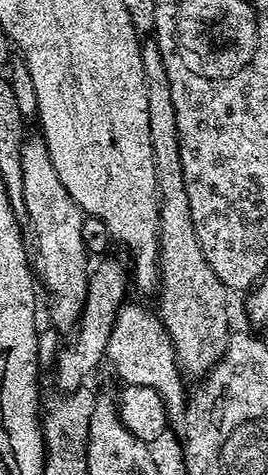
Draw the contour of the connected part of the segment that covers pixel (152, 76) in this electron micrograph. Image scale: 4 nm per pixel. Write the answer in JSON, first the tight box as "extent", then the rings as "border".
{"extent":[140,38,230,377],"border":[[[145,38],[141,42],[140,52],[142,53],[142,73],[144,74],[144,84],[146,85],[146,109],[150,113],[150,149],[154,149],[154,173],[156,174],[156,184],[160,190],[160,286],[158,288],[160,307],[158,306],[158,314],[162,325],[166,329],[166,333],[170,333],[172,338],[172,344],[176,350],[176,359],[180,363],[181,372],[188,377],[191,377],[191,375],[203,377],[216,366],[216,362],[223,357],[228,348],[228,340],[230,338],[230,330],[228,331],[228,298],[230,298],[230,292],[222,281],[218,281],[218,273],[214,273],[214,269],[210,269],[210,261],[206,261],[206,253],[202,253],[202,245],[198,241],[198,232],[194,230],[194,217],[190,217],[190,197],[186,197],[186,181],[182,177],[182,153],[180,152],[180,142],[178,141],[178,117],[174,117],[174,97],[170,97],[170,77],[166,77],[166,65],[162,61],[162,53],[158,49],[155,38]]]}

